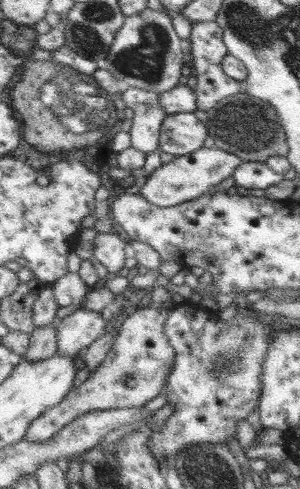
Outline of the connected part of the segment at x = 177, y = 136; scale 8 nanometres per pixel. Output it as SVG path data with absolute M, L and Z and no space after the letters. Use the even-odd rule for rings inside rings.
M194 113L166 115L159 134L160 148L175 156L188 155L204 146L208 134L206 126Z

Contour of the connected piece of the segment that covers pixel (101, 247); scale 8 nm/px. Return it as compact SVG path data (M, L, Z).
M100 232L93 240L94 260L102 263L108 270L109 277L125 272L124 246L126 239L123 234Z

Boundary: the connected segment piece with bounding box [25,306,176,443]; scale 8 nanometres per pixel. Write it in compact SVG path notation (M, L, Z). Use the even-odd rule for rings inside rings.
M144 307L129 309L129 317L119 328L114 346L106 353L104 360L94 372L78 386L72 387L61 403L46 409L34 419L27 428L25 439L35 443L46 442L74 418L94 410L112 410L122 408L141 408L159 394L166 385L166 379L172 371L174 348L170 346L164 323L168 310Z

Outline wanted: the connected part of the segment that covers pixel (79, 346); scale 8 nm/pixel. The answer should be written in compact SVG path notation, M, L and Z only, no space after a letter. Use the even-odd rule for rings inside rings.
M84 308L62 319L53 322L56 326L58 338L58 352L60 356L75 359L80 351L90 346L94 340L100 338L106 331L106 320L101 312L94 312Z

